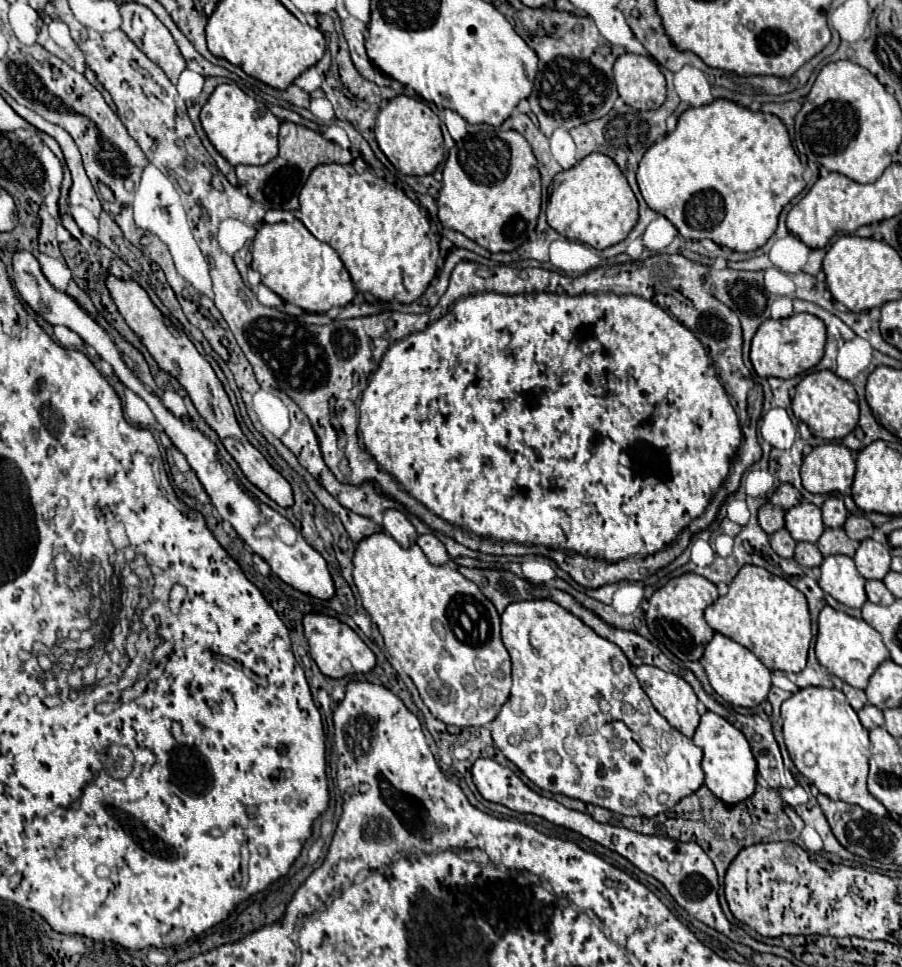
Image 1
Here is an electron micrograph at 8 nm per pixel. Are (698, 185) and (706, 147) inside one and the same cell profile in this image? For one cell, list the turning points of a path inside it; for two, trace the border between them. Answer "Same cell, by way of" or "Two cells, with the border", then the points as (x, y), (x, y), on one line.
Same cell, by way of (703, 166)

